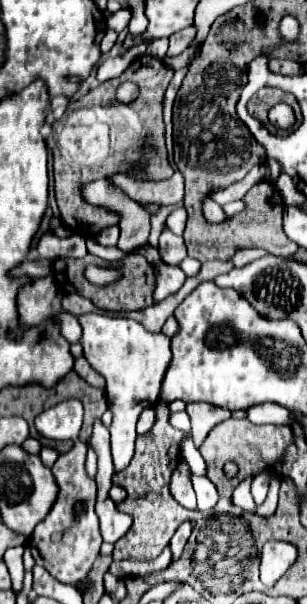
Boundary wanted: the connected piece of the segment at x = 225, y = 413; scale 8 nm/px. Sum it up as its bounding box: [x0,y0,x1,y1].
[187,403,231,445]

